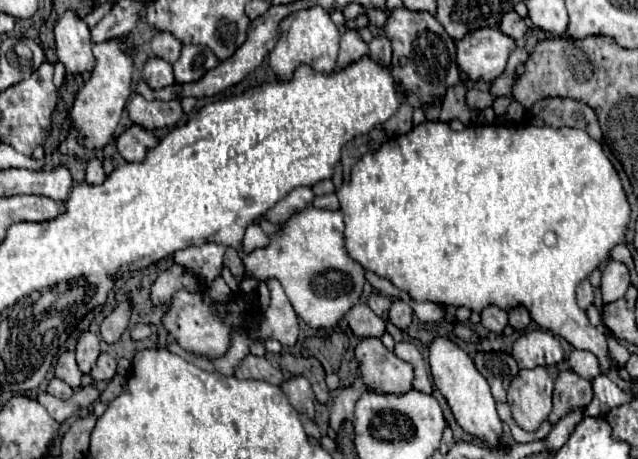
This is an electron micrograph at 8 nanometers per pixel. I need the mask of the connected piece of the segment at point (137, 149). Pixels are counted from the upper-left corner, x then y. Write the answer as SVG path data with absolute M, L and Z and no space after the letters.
M133 124L117 138L117 150L127 162L143 162L145 154L155 146L157 138L137 124Z

